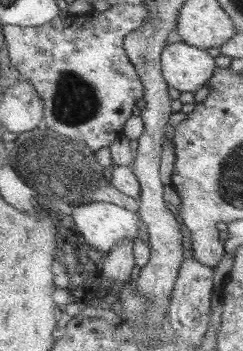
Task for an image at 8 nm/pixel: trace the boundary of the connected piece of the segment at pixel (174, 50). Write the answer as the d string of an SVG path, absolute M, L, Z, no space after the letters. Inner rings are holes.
M172 39L161 53L161 74L170 88L191 91L204 87L216 69L214 57L205 49L198 49Z

